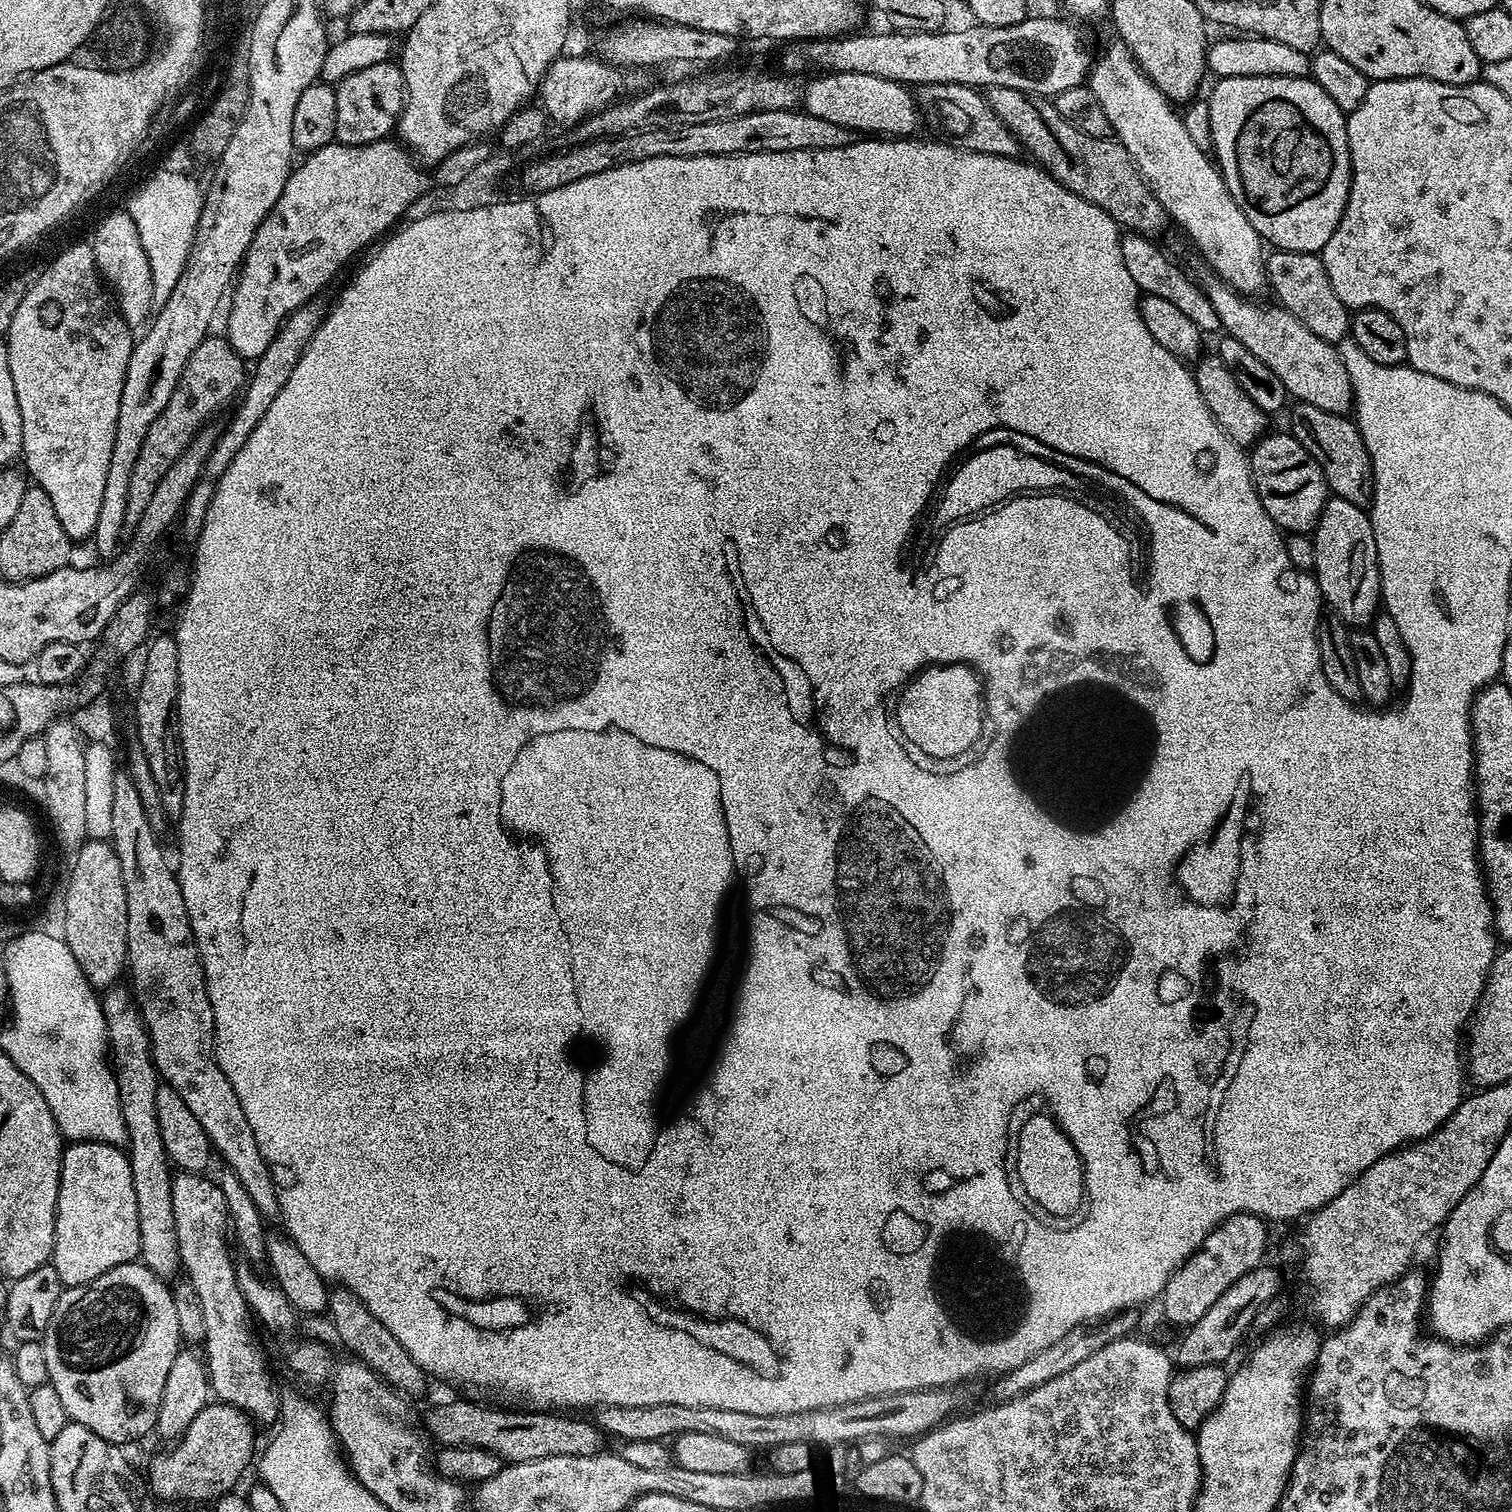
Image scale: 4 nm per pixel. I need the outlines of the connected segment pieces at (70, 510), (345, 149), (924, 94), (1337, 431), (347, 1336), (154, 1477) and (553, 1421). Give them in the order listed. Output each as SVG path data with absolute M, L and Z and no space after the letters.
M91 243L67 245L66 254L55 259L50 268L26 290L18 310L8 327L6 347L10 358L10 378L14 378L14 394L18 394L18 410L22 414L22 464L35 487L50 494L54 502L54 514L62 522L69 540L79 542L93 535L98 522L98 510L102 510L102 489L106 487L106 470L110 466L110 450L114 450L114 430L118 426L118 406L122 402L122 386L126 382L126 370L130 366L130 354L134 343L133 329L124 321L117 308L117 302L110 295L96 264L95 250Z
M388 138L369 144L333 142L317 152L307 153L304 161L293 167L282 198L278 198L270 214L258 226L230 292L232 309L228 312L226 339L245 361L255 362L266 346L274 342L284 319L298 310L298 306L317 299L323 293L320 291L335 278L336 271L355 252L362 251L371 240L379 241L393 227L391 224L427 190L428 176L419 168L417 157L407 147L392 142Z
M921 84L915 89L916 107L926 119L926 124L937 128L947 143L953 144L956 148L965 148L978 154L994 154L995 156L1019 157L1022 152L1020 139L1009 130L1002 118L998 116L990 106L987 95L977 90L970 84Z
M1297 403L1295 407L1290 431L1318 462L1328 483L1329 493L1346 502L1354 502L1361 506L1371 505L1372 463L1366 450L1366 442L1362 442L1362 434L1357 430L1355 423L1348 416L1318 410L1318 406Z
M343 1286L333 1287L328 1294L327 1315L338 1330L339 1343L348 1347L355 1359L375 1370L387 1384L409 1397L420 1396L427 1390L429 1377L418 1366L418 1362L414 1362L414 1358L410 1358L410 1354L402 1350L402 1342L398 1342L398 1338L394 1338L394 1334L390 1334L390 1330L386 1330L386 1326L382 1326L382 1322L378 1322L374 1314L370 1314L358 1294Z
M210 1402L190 1422L190 1426L175 1441L176 1444L169 1452L160 1452L148 1464L148 1476L146 1472L146 1483L153 1497L164 1500L209 1500L215 1501L217 1498L225 1496L237 1487L240 1475L248 1468L248 1463L253 1463L256 1448L256 1428L252 1417L233 1404L223 1402Z
M452 1400L430 1409L423 1427L435 1443L437 1440L437 1445L484 1448L509 1464L534 1462L534 1458L550 1458L558 1454L594 1456L605 1447L605 1433L589 1419L578 1420L570 1417L573 1415L553 1414L548 1410L528 1411L532 1412L507 1412L504 1408L487 1408L472 1400Z

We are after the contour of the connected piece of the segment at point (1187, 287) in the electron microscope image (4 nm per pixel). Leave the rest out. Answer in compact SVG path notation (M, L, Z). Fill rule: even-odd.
M1124 234L1120 237L1122 262L1126 262L1126 270L1130 270L1130 278L1134 278L1136 287L1141 293L1166 298L1166 302L1178 306L1178 310L1182 310L1182 314L1186 314L1186 318L1190 318L1190 322L1194 322L1194 326L1198 326L1201 332L1219 333L1221 331L1220 319L1214 306L1210 306L1203 287L1199 283L1196 285L1166 253L1159 252L1152 244L1155 243L1149 237L1139 234Z

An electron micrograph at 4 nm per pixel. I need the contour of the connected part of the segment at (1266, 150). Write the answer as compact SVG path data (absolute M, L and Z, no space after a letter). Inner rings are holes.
M1251 76L1250 78L1220 78L1215 81L1212 96L1207 97L1210 112L1210 130L1212 131L1211 151L1215 163L1223 176L1230 194L1238 202L1238 206L1250 218L1250 226L1258 230L1261 240L1267 242L1273 249L1282 252L1314 252L1323 253L1326 242L1338 230L1338 222L1346 210L1346 202L1352 185L1352 159L1348 145L1348 125L1346 114L1338 106L1334 106L1334 98L1322 90L1315 80L1308 76L1302 78L1282 78L1281 76Z

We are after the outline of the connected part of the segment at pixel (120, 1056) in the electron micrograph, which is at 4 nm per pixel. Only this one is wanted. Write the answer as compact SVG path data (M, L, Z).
M113 986L103 993L102 1007L108 1027L110 1063L116 1074L122 1118L128 1131L126 1151L130 1174L134 1178L134 1198L138 1198L139 1259L155 1276L168 1282L181 1271L182 1265L178 1254L178 1226L174 1226L174 1172L170 1167L166 1146L162 1146L158 1109L154 1107L154 1097L158 1095L162 1081L152 1061L152 1045L148 1042L144 1017L136 1007L133 993L127 987L120 987Z

